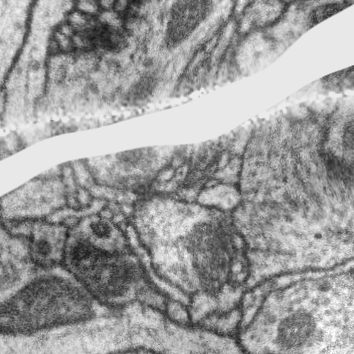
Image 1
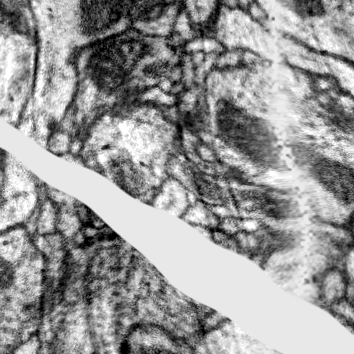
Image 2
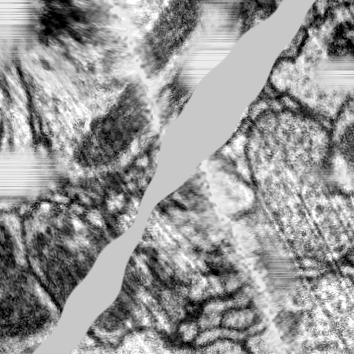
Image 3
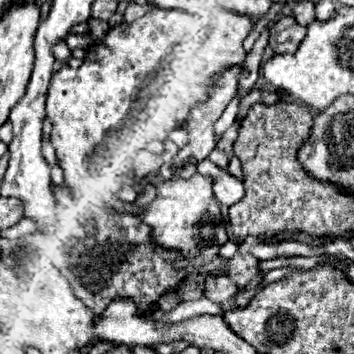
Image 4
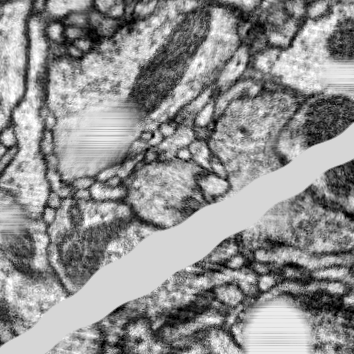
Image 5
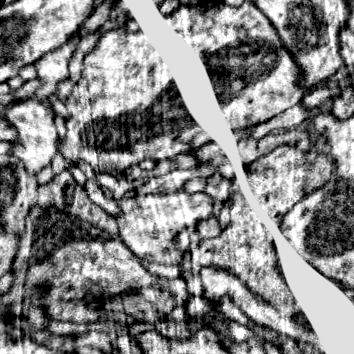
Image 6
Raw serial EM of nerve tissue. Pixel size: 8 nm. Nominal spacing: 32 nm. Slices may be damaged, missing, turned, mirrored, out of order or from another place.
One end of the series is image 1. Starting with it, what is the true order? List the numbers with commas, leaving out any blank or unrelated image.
1, 2, 3, 4, 5, 6

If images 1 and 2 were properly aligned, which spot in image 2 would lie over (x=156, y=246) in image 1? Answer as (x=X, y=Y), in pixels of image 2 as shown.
(x=123, y=118)

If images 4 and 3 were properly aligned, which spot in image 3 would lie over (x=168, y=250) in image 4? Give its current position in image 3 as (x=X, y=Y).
(x=184, y=279)

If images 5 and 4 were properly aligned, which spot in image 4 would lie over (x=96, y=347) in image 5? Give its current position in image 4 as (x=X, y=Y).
(x=82, y=329)

